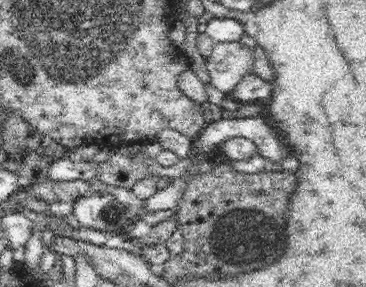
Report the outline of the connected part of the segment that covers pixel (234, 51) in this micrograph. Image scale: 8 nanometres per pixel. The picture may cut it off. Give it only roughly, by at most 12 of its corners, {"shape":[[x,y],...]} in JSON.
{"shape":[[240,41],[213,45],[204,58],[210,84],[228,95],[250,69]]}

